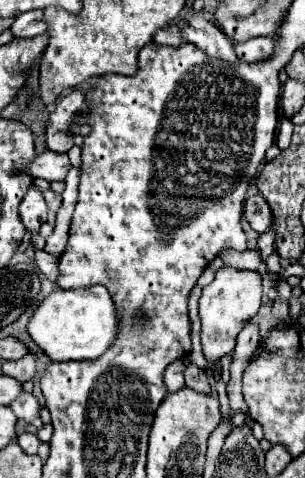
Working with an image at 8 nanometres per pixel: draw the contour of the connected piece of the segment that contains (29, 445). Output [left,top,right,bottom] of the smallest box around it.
[18,433,40,455]

